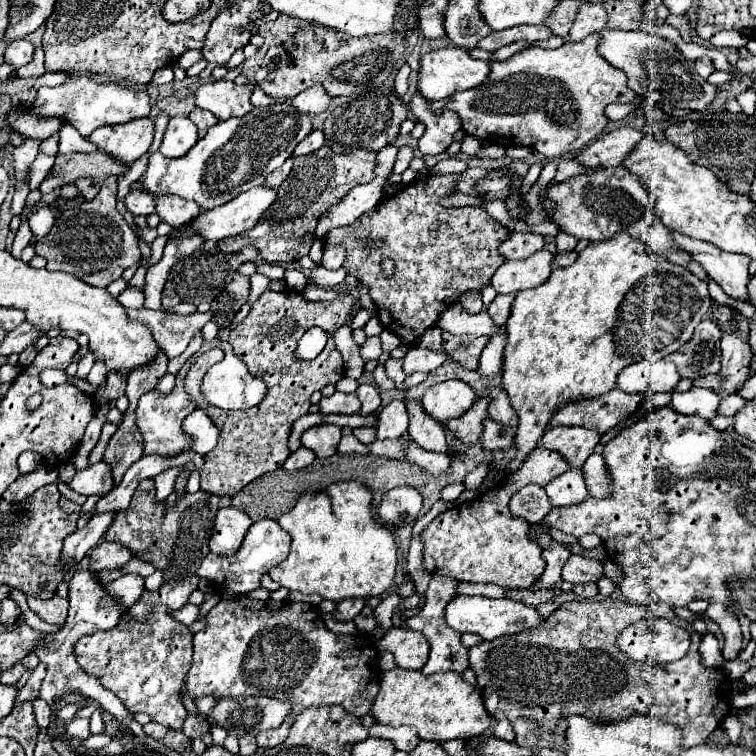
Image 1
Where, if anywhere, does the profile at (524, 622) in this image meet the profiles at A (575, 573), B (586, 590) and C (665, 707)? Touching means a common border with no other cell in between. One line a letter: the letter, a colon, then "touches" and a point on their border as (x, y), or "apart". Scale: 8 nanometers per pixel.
A: apart
B: apart
C: touches (513, 633)

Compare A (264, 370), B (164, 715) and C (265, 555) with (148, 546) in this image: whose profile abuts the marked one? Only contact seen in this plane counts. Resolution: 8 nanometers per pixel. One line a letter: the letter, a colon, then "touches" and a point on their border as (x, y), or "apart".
A: touches (211, 492)
B: touches (180, 578)
C: touches (200, 562)

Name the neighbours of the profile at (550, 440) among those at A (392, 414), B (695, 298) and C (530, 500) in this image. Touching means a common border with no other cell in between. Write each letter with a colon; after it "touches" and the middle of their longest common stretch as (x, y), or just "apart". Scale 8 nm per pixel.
A: apart
B: touches (541, 437)
C: apart

